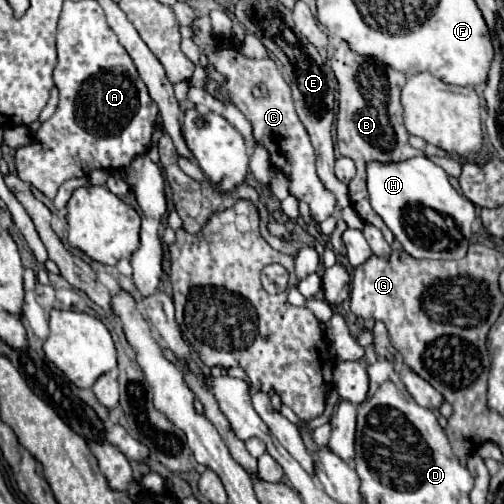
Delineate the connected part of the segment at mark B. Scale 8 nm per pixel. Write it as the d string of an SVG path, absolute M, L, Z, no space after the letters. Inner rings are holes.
M340 42L338 50L334 52L330 66L338 80L340 90L340 102L338 102L338 150L342 156L348 156L356 164L356 176L350 182L350 202L352 208L358 212L358 216L380 228L386 242L394 242L394 234L386 228L382 218L372 210L366 190L366 162L380 160L380 162L400 162L408 160L412 156L418 156L418 150L414 150L408 144L408 132L402 118L402 104L400 104L400 92L406 84L406 76L402 72L396 72L388 66L378 64L372 58L354 54L346 42Z

